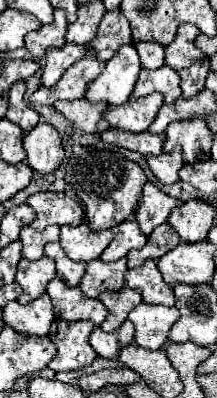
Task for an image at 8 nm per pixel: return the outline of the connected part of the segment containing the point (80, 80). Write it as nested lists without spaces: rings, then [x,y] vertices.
[[[87,54],[83,60],[79,60],[77,64],[73,64],[73,68],[69,68],[65,72],[65,76],[53,88],[39,86],[39,90],[35,90],[29,96],[29,102],[31,104],[53,104],[57,100],[83,98],[89,80],[93,80],[95,76],[99,76],[99,72],[103,68],[105,68],[103,62],[99,62],[95,56]]]

